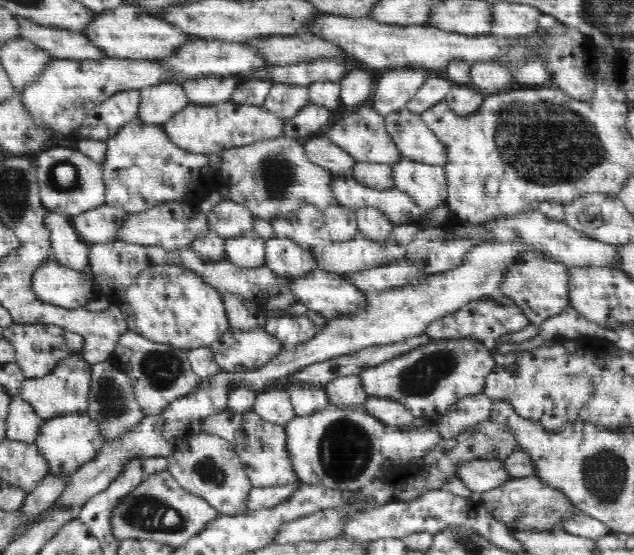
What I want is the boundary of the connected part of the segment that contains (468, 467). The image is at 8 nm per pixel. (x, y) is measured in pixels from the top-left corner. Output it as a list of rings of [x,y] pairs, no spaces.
[[[471,460],[459,465],[457,478],[476,495],[497,488],[509,479],[509,473],[497,460]]]

